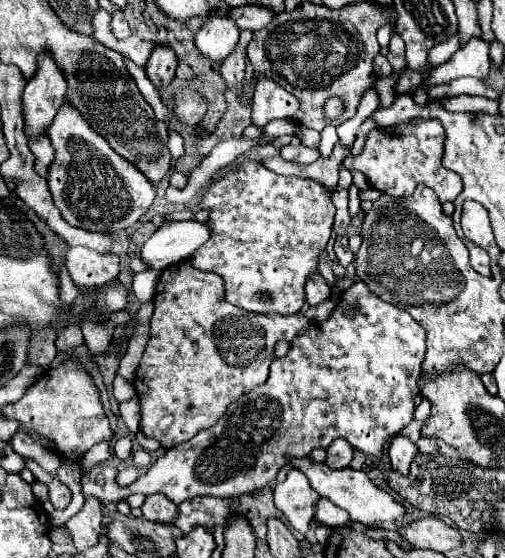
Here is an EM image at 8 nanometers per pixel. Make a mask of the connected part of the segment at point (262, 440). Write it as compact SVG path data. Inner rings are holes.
M357 281L351 289L343 293L341 301L327 321L313 323L313 327L309 327L305 335L293 339L293 345L285 357L271 363L271 373L265 385L255 387L253 391L245 393L237 403L231 403L229 411L219 419L215 427L211 427L209 431L201 431L191 441L181 443L181 447L169 449L129 487L119 487L115 483L115 467L93 467L83 473L83 493L85 497L97 497L101 503L119 501L131 493L163 493L177 505L181 505L183 501L191 501L197 495L237 499L245 493L253 493L255 489L275 485L277 471L287 461L305 457L317 447L327 449L337 437L347 439L359 451L379 455L385 437L399 433L399 429L413 421L413 397L419 393L417 377L421 373L423 357L425 329L415 323L407 311L385 303L373 291L369 291L363 281ZM351 303L357 305L355 315L347 315L347 305Z

